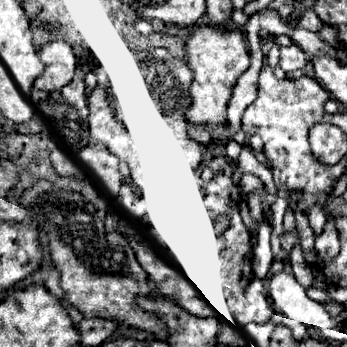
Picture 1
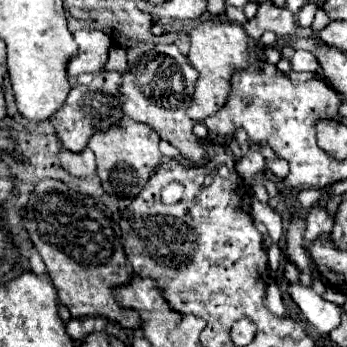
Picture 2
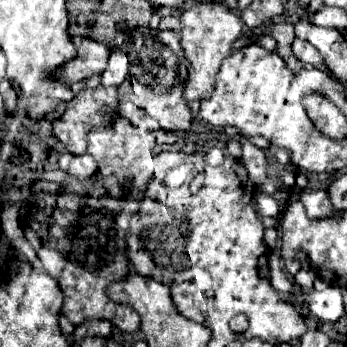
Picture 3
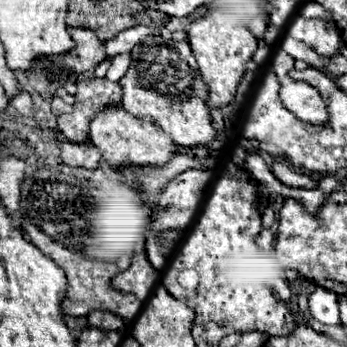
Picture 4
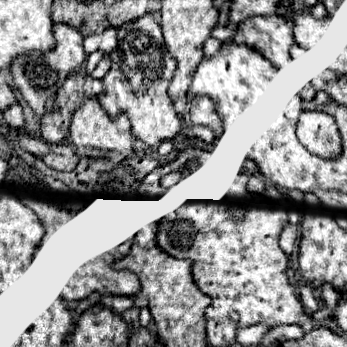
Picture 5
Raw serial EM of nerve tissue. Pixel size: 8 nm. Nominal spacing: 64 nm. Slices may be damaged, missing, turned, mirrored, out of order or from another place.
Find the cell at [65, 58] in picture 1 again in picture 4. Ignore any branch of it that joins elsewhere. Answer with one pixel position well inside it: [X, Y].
[49, 76]

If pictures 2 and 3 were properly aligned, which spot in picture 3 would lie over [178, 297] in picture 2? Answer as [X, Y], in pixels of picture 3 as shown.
[181, 306]

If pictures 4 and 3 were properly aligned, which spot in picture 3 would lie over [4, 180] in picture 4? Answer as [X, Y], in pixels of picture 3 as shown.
[0, 184]

